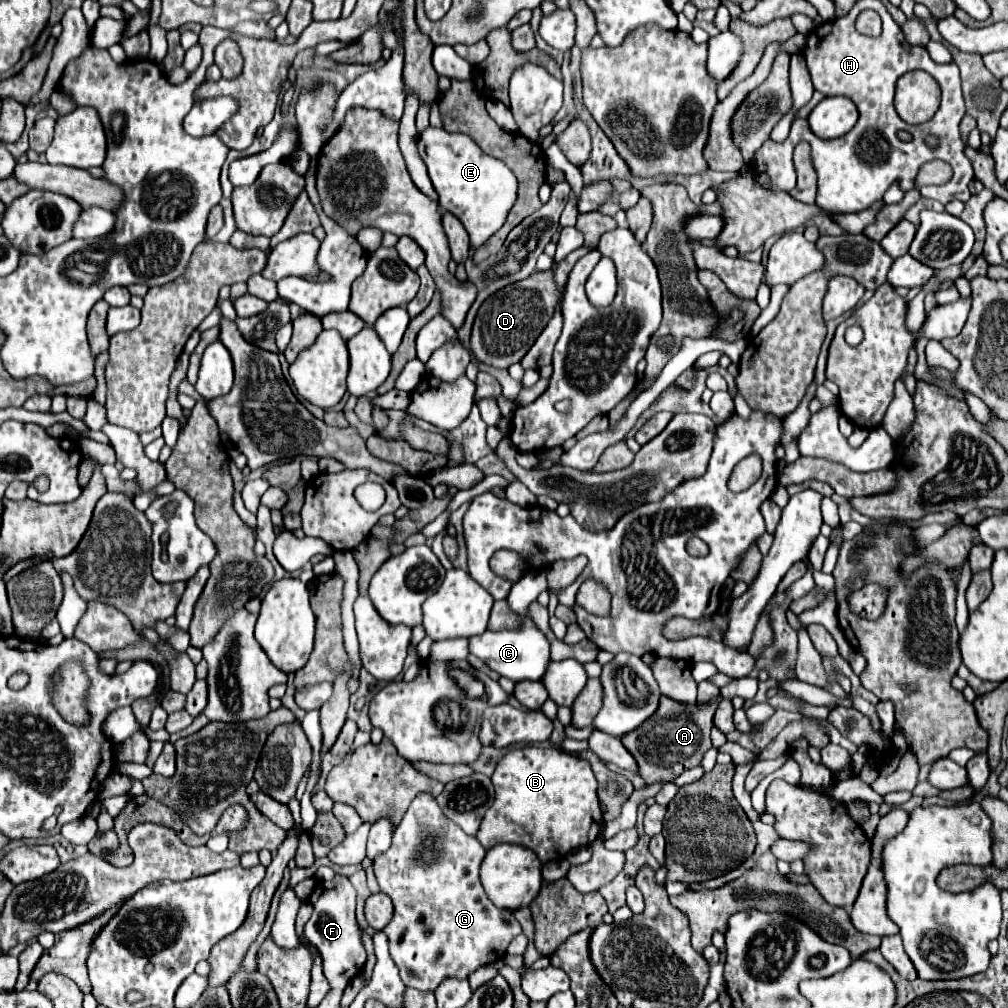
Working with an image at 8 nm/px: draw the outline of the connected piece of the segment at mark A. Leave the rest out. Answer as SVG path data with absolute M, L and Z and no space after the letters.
M718 695L702 705L700 703L680 705L680 701L662 697L656 713L652 717L648 717L648 721L644 721L644 725L640 725L640 729L634 729L632 733L626 733L620 739L622 745L636 759L646 785L654 785L656 781L672 781L682 771L700 765L702 755L712 747L712 743L710 743L712 717L714 717L716 705L720 701L722 701L722 697Z

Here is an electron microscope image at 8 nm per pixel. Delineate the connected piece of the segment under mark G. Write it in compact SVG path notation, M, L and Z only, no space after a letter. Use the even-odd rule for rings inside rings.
M420 793L412 801L404 819L400 821L392 837L392 847L376 857L374 861L376 879L380 883L380 889L394 903L394 917L386 925L384 933L390 941L390 955L398 965L400 977L406 987L414 987L420 991L434 991L446 977L466 979L478 967L502 959L506 955L508 943L522 933L520 923L516 921L512 911L498 909L496 905L492 905L492 901L488 901L482 889L478 869L484 855L486 849L480 845L476 837L466 835L464 831L460 831L460 827L450 823L442 815L432 795L428 797L428 793ZM424 837L432 837L432 849L436 849L436 861L432 861L432 865L420 865L420 861L416 861L416 857L420 857L420 845L424 845Z

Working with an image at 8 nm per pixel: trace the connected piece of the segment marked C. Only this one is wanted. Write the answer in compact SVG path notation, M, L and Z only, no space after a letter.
M526 621L524 627L520 629L502 629L502 631L486 631L482 635L476 635L468 639L468 651L482 659L492 671L496 671L502 677L516 681L540 681L548 661L550 661L550 645L548 639L540 633L540 629L532 623Z

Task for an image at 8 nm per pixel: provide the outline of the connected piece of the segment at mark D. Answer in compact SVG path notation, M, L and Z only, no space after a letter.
M552 271L532 273L528 279L496 291L480 305L476 313L470 335L470 351L480 363L496 369L508 369L512 363L518 363L528 353L528 349L552 317L556 303L558 291L552 281Z

